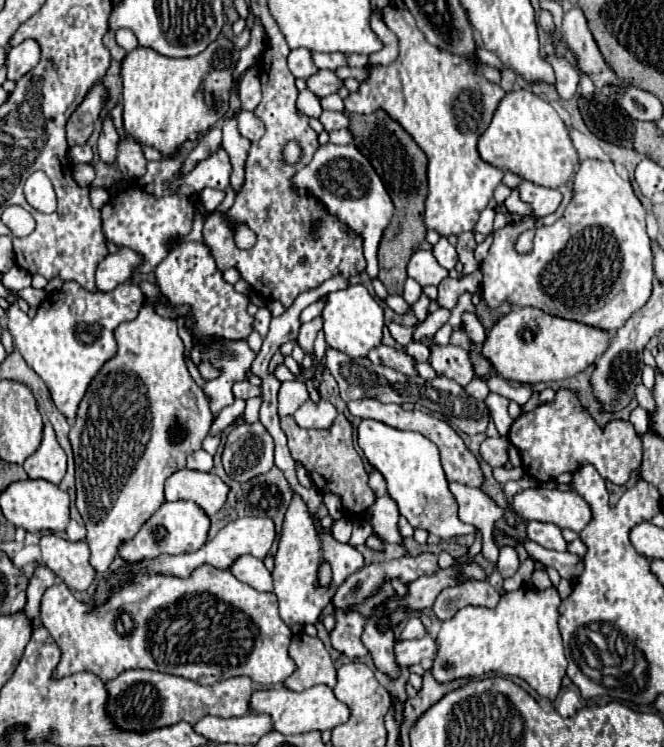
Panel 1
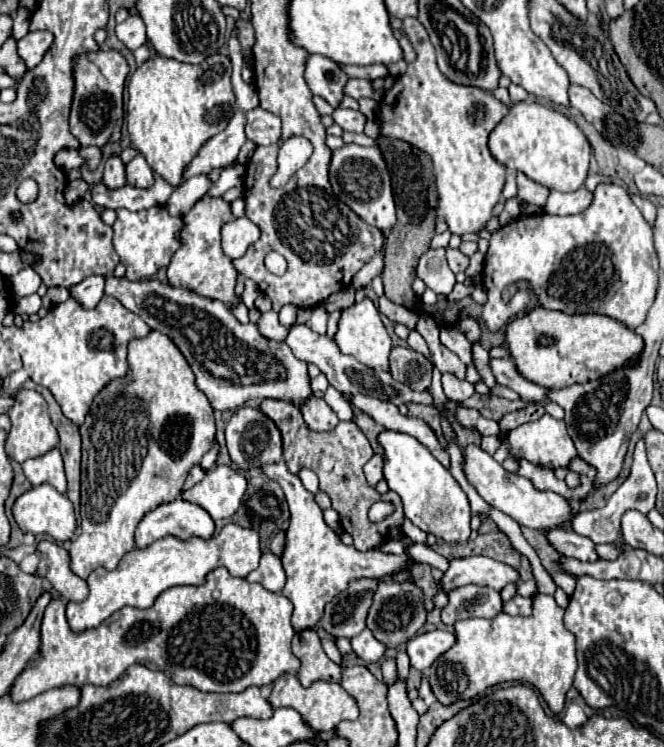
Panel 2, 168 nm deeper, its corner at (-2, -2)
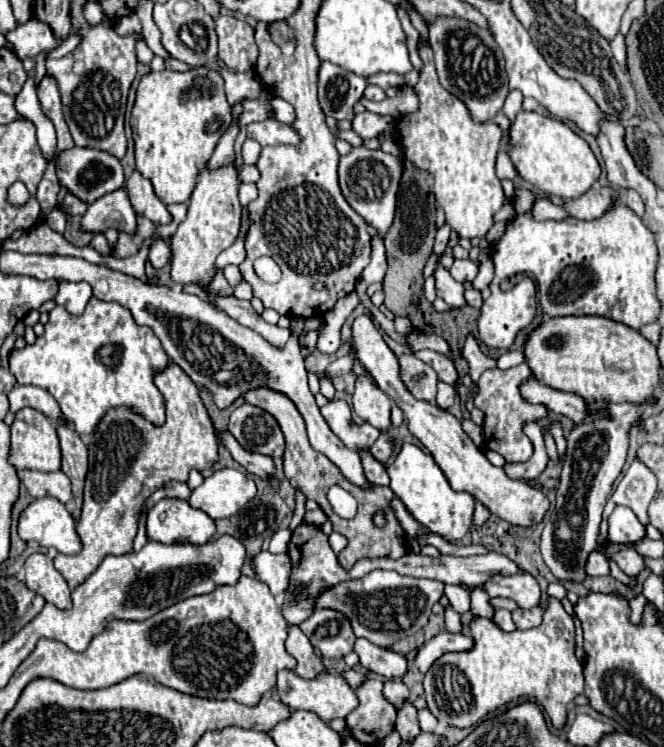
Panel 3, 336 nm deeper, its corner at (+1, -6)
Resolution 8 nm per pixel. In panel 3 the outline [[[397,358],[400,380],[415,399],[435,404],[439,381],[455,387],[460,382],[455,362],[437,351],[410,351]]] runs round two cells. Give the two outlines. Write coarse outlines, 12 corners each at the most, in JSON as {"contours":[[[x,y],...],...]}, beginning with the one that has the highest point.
{"contours":[[[430,349],[415,355],[436,371],[439,381],[460,382],[455,362]],[[405,352],[400,380],[415,397],[435,404],[437,373]]]}

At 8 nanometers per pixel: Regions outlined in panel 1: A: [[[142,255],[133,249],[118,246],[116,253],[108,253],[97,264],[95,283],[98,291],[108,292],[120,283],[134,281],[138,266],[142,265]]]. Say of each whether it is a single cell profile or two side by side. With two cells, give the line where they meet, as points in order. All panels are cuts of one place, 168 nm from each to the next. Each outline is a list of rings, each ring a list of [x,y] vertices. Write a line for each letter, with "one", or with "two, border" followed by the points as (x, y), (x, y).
A: one

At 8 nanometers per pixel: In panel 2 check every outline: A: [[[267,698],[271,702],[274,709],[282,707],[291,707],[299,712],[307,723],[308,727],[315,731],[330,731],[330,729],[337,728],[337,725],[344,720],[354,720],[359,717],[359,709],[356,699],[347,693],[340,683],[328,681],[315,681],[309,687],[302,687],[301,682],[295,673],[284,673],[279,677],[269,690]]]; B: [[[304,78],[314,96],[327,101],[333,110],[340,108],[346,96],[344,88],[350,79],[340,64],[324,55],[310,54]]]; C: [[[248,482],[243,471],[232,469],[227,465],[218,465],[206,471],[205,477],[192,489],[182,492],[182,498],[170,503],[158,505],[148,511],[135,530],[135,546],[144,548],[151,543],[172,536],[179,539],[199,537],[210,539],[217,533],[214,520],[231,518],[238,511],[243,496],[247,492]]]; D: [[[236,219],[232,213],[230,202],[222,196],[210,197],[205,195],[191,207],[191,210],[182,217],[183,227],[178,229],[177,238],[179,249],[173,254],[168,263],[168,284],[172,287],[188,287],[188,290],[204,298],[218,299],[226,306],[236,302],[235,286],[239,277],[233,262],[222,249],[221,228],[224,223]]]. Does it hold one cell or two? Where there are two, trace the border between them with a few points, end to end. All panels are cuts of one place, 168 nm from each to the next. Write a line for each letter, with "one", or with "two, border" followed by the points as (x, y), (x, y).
A: one
B: one
C: two, border (181, 498), (198, 504), (213, 520)
D: one

